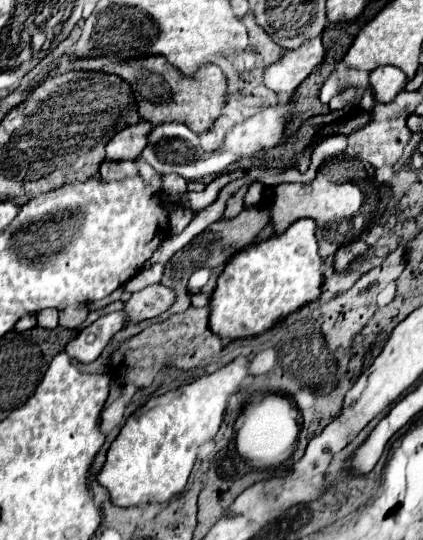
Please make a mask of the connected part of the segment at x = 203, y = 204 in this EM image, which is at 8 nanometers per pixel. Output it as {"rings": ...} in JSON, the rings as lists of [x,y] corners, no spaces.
{"rings":[[[234,171],[234,173],[224,173],[224,175],[220,175],[220,177],[216,177],[212,183],[208,183],[208,187],[202,191],[202,193],[184,193],[182,197],[180,197],[180,203],[184,205],[184,207],[188,207],[188,209],[192,209],[192,211],[200,211],[200,209],[206,209],[208,205],[212,205],[216,199],[216,195],[220,193],[220,189],[224,187],[224,185],[228,185],[230,181],[234,181],[234,179],[240,179],[240,177],[244,177],[246,175],[246,171]]]}

